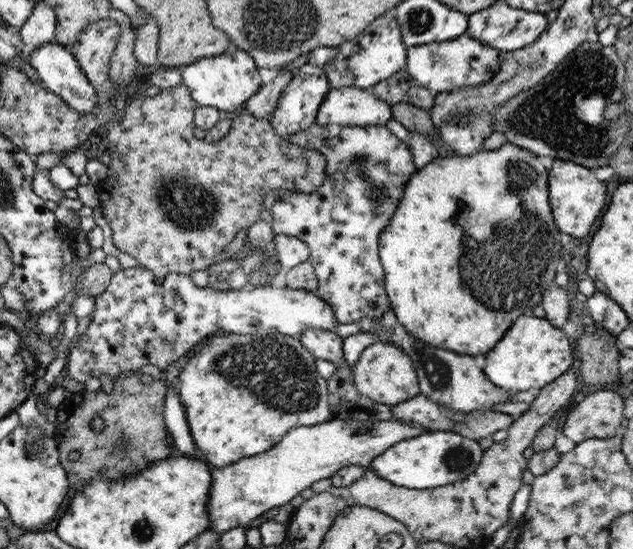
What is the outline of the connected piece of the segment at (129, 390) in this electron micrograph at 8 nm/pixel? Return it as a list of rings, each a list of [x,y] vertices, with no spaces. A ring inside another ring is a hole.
[[[122,371],[116,379],[112,379],[111,394],[102,390],[96,392],[78,391],[67,394],[58,406],[58,416],[54,419],[55,432],[53,438],[57,442],[59,463],[66,471],[66,480],[70,484],[70,492],[76,492],[84,484],[90,482],[90,476],[102,476],[104,462],[104,478],[106,480],[124,480],[142,470],[142,466],[150,466],[154,460],[172,458],[174,450],[170,435],[163,421],[163,406],[166,388],[160,379],[144,386],[140,382],[140,372]],[[100,417],[104,427],[95,432],[90,429],[90,422]],[[70,450],[78,452],[76,460],[68,459]]]

